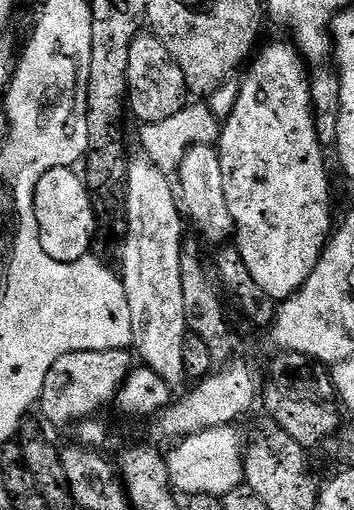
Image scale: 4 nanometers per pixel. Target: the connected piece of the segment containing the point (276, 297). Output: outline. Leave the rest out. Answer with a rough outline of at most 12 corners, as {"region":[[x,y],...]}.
{"region":[[261,48],[218,133],[234,245],[276,303],[334,232],[304,58]]}

